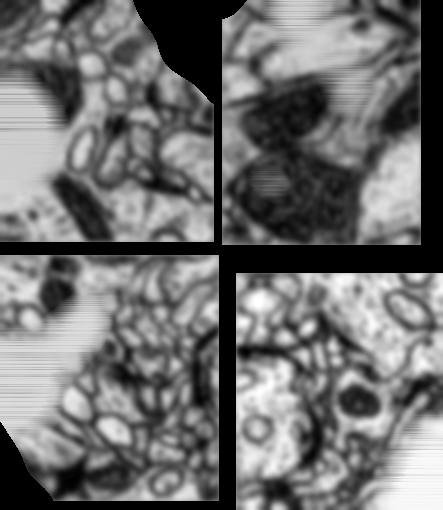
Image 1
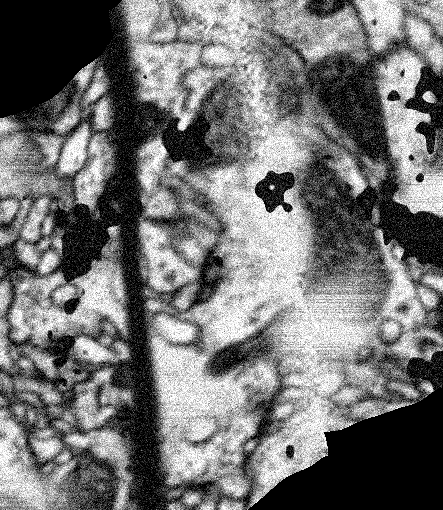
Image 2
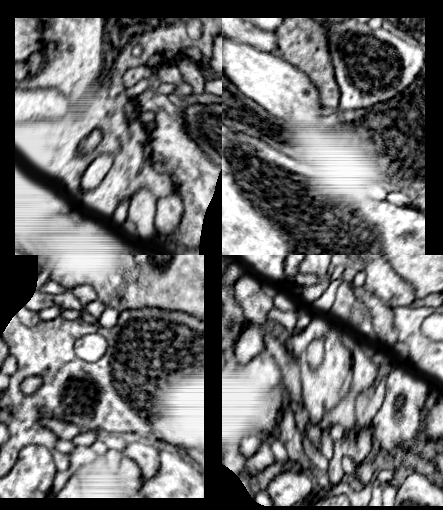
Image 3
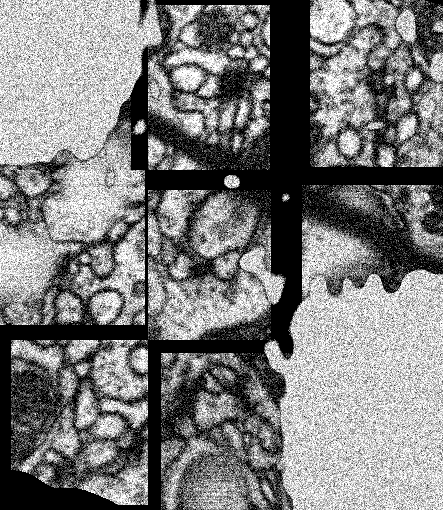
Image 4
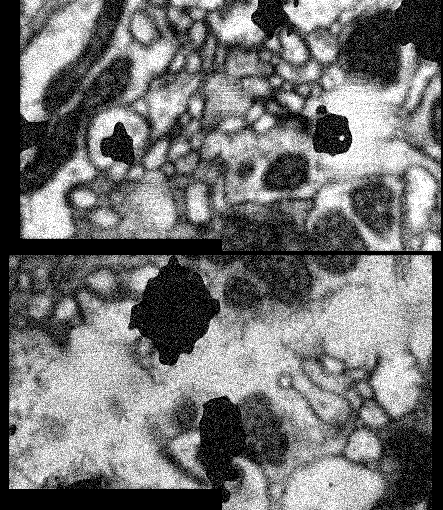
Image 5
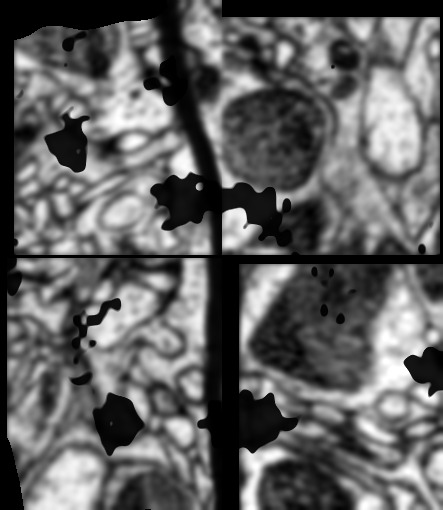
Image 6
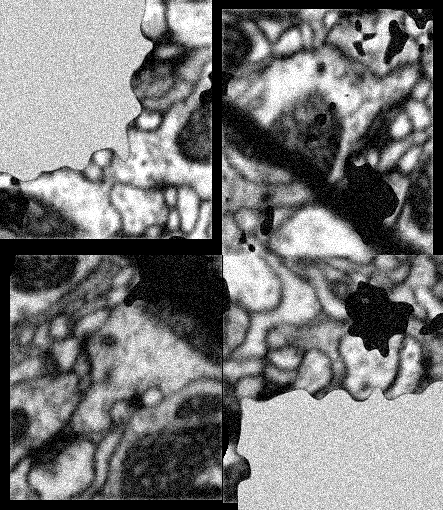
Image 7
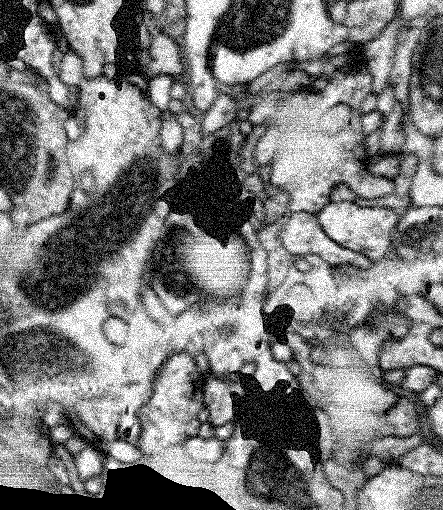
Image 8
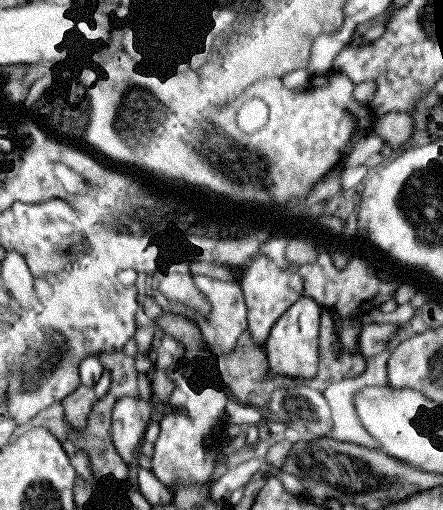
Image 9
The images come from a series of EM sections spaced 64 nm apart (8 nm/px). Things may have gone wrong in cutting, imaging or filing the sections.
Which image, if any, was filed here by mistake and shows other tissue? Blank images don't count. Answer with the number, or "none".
5

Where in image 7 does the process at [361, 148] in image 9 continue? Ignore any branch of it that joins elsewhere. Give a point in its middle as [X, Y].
[92, 323]

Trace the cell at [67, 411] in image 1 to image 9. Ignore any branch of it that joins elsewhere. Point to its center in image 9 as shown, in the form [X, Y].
[15, 276]

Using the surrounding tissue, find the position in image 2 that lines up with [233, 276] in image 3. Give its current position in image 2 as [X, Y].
[39, 199]

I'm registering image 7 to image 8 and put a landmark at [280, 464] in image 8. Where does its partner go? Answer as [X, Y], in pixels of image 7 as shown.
[192, 129]

